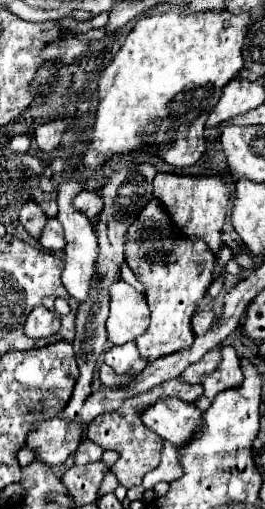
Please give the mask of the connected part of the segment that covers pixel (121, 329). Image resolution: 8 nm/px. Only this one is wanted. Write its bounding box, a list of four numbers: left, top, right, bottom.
[106,279,150,345]

